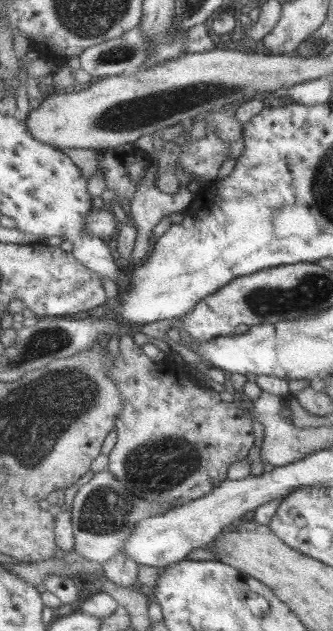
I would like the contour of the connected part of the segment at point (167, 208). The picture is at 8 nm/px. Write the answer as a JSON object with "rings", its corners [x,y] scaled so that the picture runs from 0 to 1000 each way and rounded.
{"rings":[[[456,263],[393,317],[393,341],[405,345],[417,372],[408,377],[408,390],[390,403],[390,417],[405,417],[453,403],[450,374],[486,345],[535,336],[556,341],[565,326],[589,314],[586,304],[571,298],[538,301],[529,307],[492,304],[462,293],[462,282],[468,276]]]}

